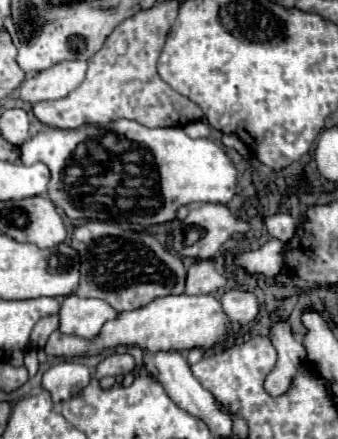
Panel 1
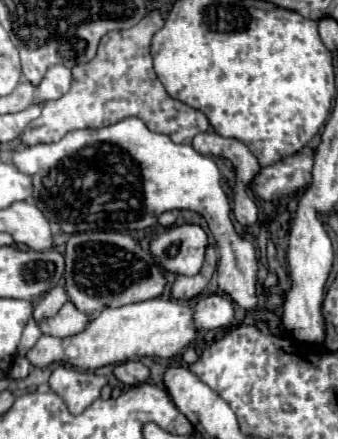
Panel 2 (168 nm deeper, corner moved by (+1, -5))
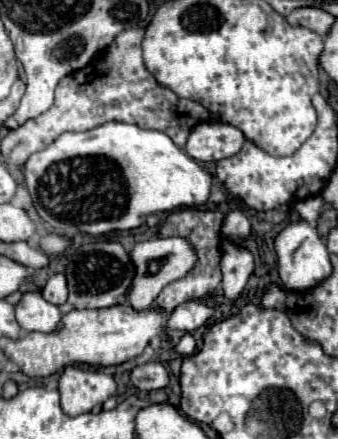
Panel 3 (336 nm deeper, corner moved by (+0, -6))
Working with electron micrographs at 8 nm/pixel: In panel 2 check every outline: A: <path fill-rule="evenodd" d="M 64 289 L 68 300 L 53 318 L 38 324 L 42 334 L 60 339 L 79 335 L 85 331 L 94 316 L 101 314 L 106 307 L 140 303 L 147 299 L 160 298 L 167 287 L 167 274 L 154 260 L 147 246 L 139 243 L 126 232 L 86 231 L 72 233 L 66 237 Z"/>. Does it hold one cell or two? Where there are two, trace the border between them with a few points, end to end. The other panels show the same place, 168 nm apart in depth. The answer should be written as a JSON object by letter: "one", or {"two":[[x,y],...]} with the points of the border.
{"A":{"two":[[68,300],[80,310],[90,311],[94,315]]}}

